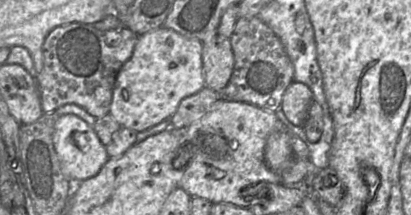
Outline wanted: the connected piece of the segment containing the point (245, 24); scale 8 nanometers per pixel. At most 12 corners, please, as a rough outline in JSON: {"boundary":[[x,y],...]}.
{"boundary":[[238,18],[218,99],[276,112],[294,76],[280,39]]}

